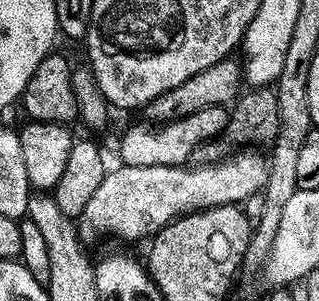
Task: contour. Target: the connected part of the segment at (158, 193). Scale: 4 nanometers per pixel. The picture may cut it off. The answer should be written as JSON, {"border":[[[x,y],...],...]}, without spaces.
{"border":[[[254,149],[239,150],[217,162],[213,166],[191,167],[127,167],[119,166],[119,171],[111,170],[106,176],[104,185],[96,192],[96,197],[84,209],[80,220],[83,232],[91,231],[94,235],[115,235],[118,239],[127,239],[134,243],[137,239],[149,240],[159,233],[165,232],[166,226],[175,223],[184,215],[192,215],[195,211],[211,211],[213,207],[233,207],[246,205],[253,195],[261,196],[269,181],[270,164],[267,156]]]}

